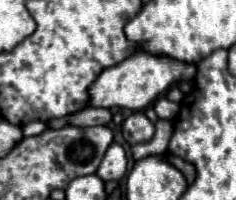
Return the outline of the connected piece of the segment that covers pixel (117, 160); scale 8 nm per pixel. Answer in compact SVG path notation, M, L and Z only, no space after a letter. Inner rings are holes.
M110 144L110 148L106 150L106 154L104 154L104 160L102 160L102 164L98 166L98 170L96 170L96 174L104 180L104 182L108 182L108 180L120 180L124 174L126 174L126 152L124 152L124 148L120 146L120 144Z

